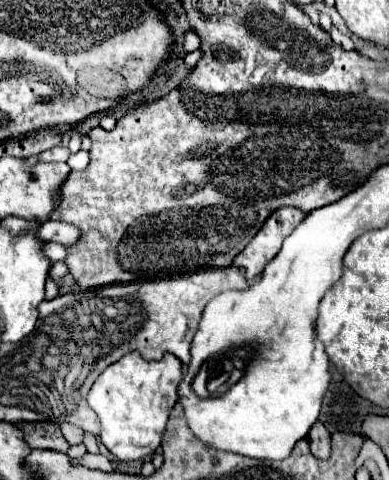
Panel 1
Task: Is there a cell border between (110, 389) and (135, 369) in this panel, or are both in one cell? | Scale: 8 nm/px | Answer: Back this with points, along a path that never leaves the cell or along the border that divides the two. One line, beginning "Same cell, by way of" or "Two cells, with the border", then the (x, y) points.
Same cell, by way of (128, 375)

